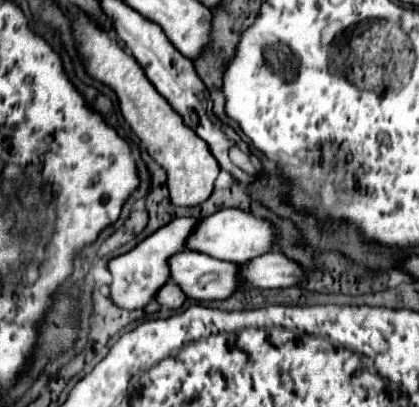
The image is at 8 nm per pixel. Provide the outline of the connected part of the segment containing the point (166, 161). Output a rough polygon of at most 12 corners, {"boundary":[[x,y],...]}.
{"boundary":[[93,20],[73,30],[87,72],[167,170],[171,202],[199,206],[219,164]]}

